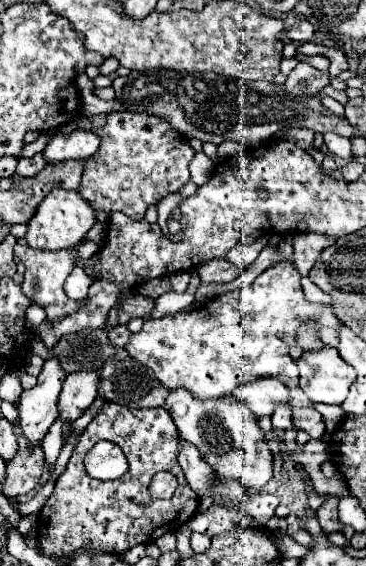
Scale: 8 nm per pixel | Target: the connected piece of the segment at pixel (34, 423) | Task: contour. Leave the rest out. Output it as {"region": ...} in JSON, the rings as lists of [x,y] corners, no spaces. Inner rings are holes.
{"region":[[[49,359],[37,377],[37,385],[21,393],[19,399],[19,427],[29,447],[43,443],[49,427],[57,419],[57,397],[65,375],[59,361]]]}

